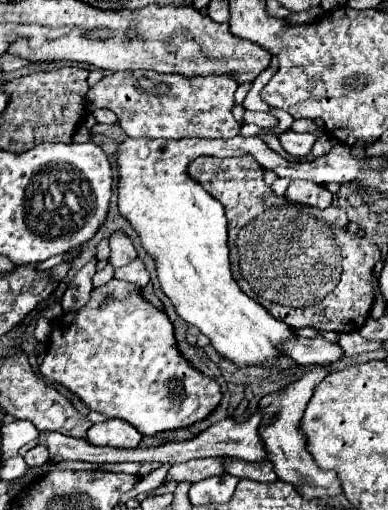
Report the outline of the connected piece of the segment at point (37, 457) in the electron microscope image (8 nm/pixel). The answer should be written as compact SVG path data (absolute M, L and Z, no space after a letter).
M39 444L35 448L31 448L27 454L25 454L25 462L27 466L41 466L49 460L49 452L45 448L45 444Z

